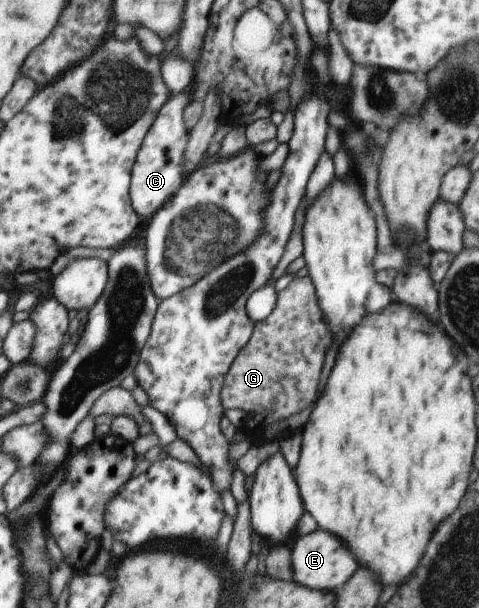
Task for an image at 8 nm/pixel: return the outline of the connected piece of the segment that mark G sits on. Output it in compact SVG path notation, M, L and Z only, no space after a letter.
M309 276L294 277L294 280L284 290L277 292L275 306L272 312L263 320L258 320L254 326L253 337L238 354L236 361L230 366L228 376L221 387L221 406L226 409L239 408L246 412L243 424L246 422L260 422L260 430L268 424L282 422L288 416L298 414L300 410L310 408L312 400L316 398L318 376L322 370L322 360L326 348L330 346L330 330L322 320L322 310L317 303L317 294Z

